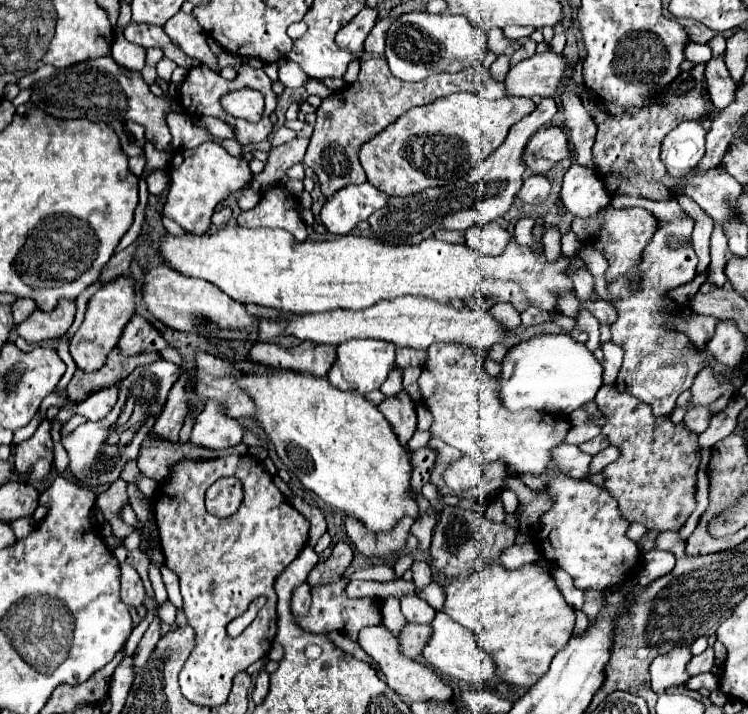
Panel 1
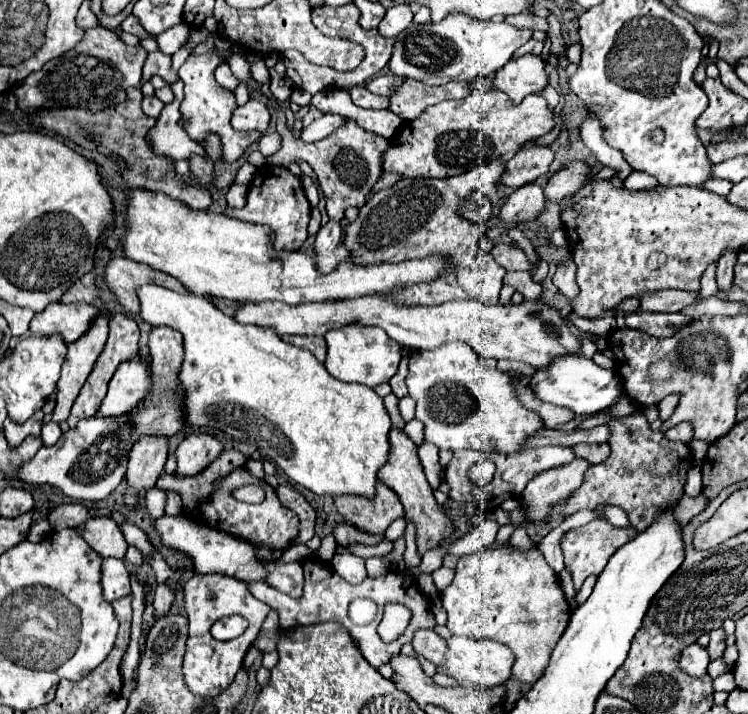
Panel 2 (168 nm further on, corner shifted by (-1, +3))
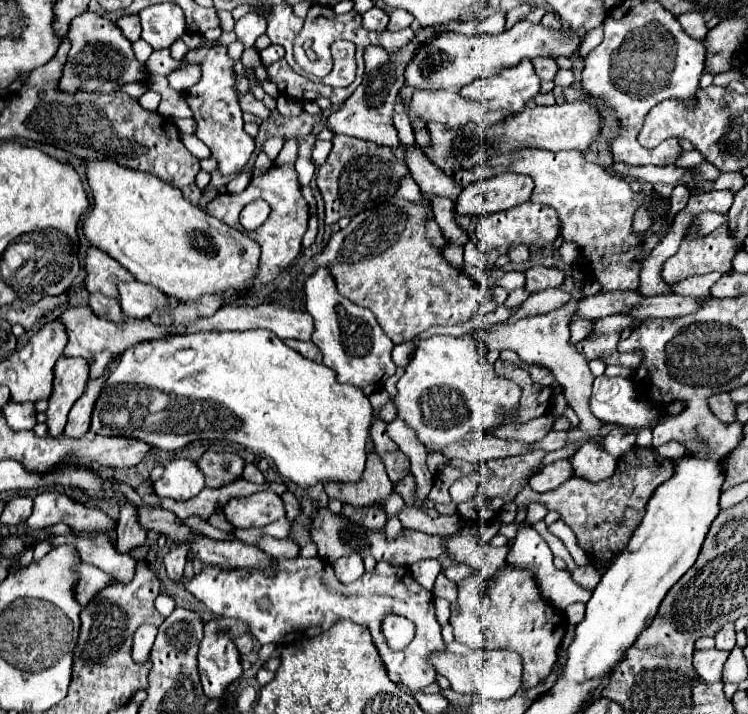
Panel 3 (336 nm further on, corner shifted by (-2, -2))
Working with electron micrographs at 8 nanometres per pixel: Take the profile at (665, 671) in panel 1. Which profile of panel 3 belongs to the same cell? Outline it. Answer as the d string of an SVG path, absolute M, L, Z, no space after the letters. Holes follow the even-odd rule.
M720 649L694 651L694 667L706 683L722 681L722 669L724 669L728 655L730 655L728 651L720 651Z

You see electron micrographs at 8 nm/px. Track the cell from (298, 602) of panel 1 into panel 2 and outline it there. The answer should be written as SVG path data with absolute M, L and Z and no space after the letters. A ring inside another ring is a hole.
M265 560L267 566L267 584L275 586L277 590L289 594L291 598L301 598L303 596L303 568L299 562L291 564L281 564L275 560Z

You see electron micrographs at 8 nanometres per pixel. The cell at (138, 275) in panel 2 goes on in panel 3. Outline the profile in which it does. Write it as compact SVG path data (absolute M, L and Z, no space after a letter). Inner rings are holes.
M88 247L86 251L86 261L84 261L86 277L84 277L84 287L90 293L104 293L108 297L116 299L116 283L124 279L132 279L128 271L116 263L108 253L100 251L98 247Z

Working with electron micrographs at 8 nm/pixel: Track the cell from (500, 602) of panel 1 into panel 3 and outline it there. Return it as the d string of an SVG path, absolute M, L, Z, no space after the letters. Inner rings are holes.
M504 565L492 577L490 587L484 587L486 581L488 579L484 579L482 575L472 573L468 579L458 583L458 609L460 609L460 613L456 617L452 617L452 621L450 621L452 627L454 627L454 637L456 637L458 643L464 643L472 649L510 649L510 651L516 651L522 657L522 663L524 663L522 685L534 687L536 683L544 681L544 677L548 677L552 673L556 659L558 659L556 651L558 651L560 641L564 637L564 631L568 627L568 619L550 601L546 601L540 595L536 579L526 569L516 569L516 567L510 567L510 565Z

